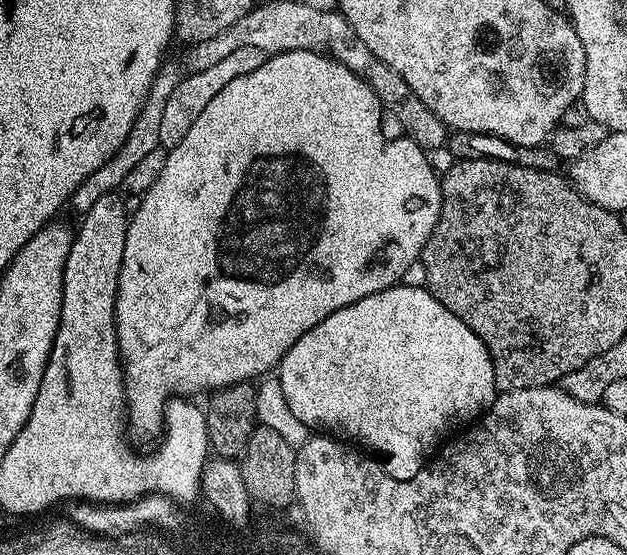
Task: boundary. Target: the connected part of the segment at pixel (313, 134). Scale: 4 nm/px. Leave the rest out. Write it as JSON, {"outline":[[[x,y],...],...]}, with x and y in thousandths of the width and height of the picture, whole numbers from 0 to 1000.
{"outline":[[[466,90],[464,94],[439,94],[426,99],[421,119],[413,119],[410,126],[402,126],[402,133],[388,133],[384,141],[375,141],[372,148],[364,148],[325,198],[319,198],[319,213],[313,213],[313,222],[300,232],[300,243],[287,256],[287,263],[270,268],[265,274],[265,290],[262,306],[255,306],[255,321],[242,328],[242,335],[233,346],[228,346],[219,362],[220,377],[212,377],[201,407],[201,427],[198,429],[198,465],[191,472],[191,501],[188,503],[188,521],[185,523],[185,544],[182,546],[182,593],[188,611],[188,645],[195,659],[195,690],[201,695],[201,732],[199,748],[204,751],[204,771],[220,786],[250,787],[262,771],[262,751],[265,748],[265,724],[273,717],[303,717],[311,710],[308,706],[329,706],[340,710],[349,699],[362,699],[372,692],[391,692],[394,688],[410,686],[426,674],[435,672],[445,652],[472,623],[472,616],[498,587],[517,580],[523,566],[536,566],[536,559],[549,559],[549,551],[561,551],[561,544],[574,544],[574,537],[587,537],[587,530],[606,530],[606,523],[619,523],[628,517],[643,503],[641,497],[652,486],[659,476],[668,474],[676,443],[702,393],[702,371],[705,369],[705,335],[702,330],[700,312],[692,312],[692,303],[686,297],[687,283],[663,256],[651,249],[641,252],[616,252],[609,240],[609,214],[612,204],[609,187],[600,177],[600,169],[590,160],[589,151],[573,132],[555,126],[541,108],[533,108],[525,97],[510,94],[493,94],[491,90]]]}

